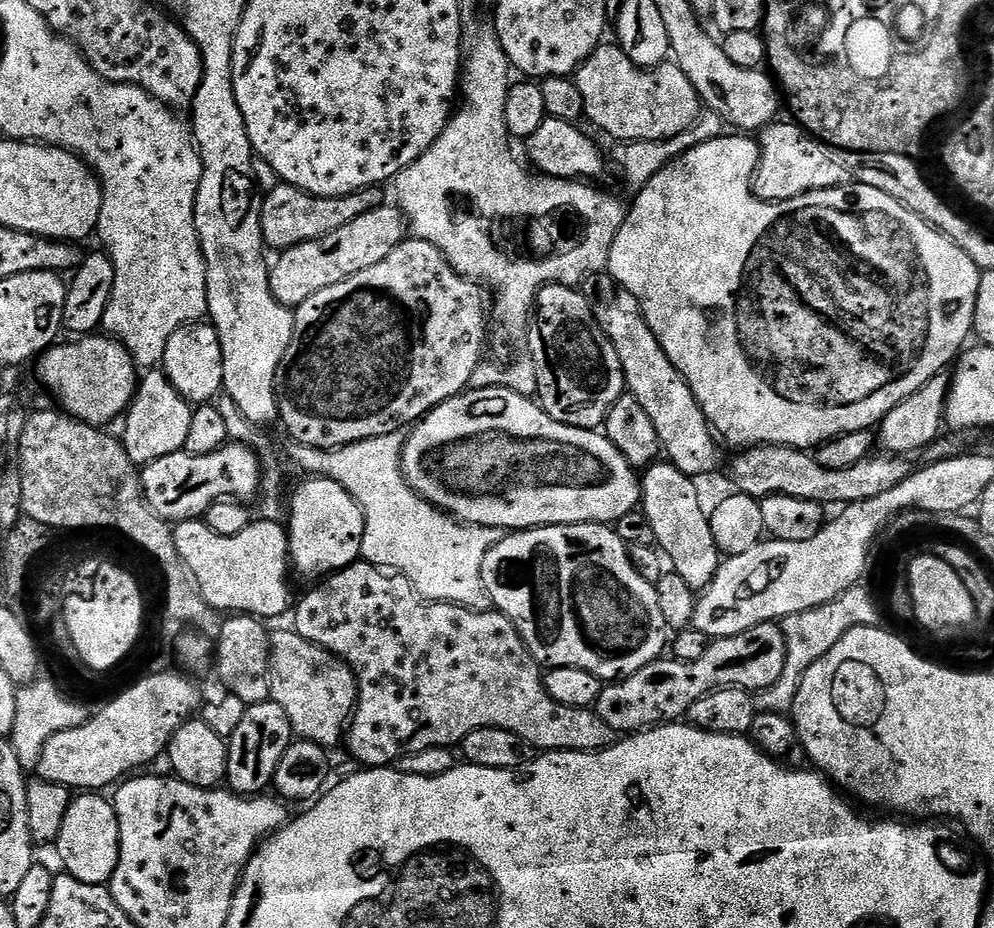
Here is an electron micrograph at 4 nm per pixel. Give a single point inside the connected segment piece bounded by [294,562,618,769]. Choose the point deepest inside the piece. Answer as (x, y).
(427, 673)

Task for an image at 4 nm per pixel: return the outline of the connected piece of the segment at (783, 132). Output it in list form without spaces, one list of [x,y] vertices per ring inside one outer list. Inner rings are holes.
[[[773,122],[759,133],[758,143],[760,146],[760,161],[756,167],[756,173],[752,179],[752,190],[760,200],[769,200],[771,204],[786,202],[790,198],[798,198],[807,192],[814,190],[830,190],[840,188],[849,183],[850,168],[847,163],[839,160],[837,149],[827,145],[822,140],[804,131],[799,124],[789,122],[780,124]]]

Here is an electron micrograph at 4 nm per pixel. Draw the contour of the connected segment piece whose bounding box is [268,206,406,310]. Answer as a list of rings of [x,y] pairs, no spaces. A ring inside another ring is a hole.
[[[399,207],[376,208],[320,240],[283,249],[268,273],[270,290],[279,304],[294,310],[306,302],[306,298],[318,294],[318,290],[326,286],[338,286],[338,282],[346,282],[346,278],[362,270],[370,270],[370,266],[378,266],[378,262],[382,262],[382,258],[386,258],[386,254],[390,254],[390,250],[394,250],[405,238],[406,217]]]

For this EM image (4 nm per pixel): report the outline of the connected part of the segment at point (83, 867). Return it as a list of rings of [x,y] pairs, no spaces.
[[[80,794],[73,799],[66,810],[66,818],[60,827],[60,833],[54,845],[54,851],[60,855],[64,863],[63,871],[69,876],[78,878],[78,882],[107,885],[111,881],[120,857],[120,831],[118,830],[118,814],[116,805],[111,799],[103,800],[100,794]]]

